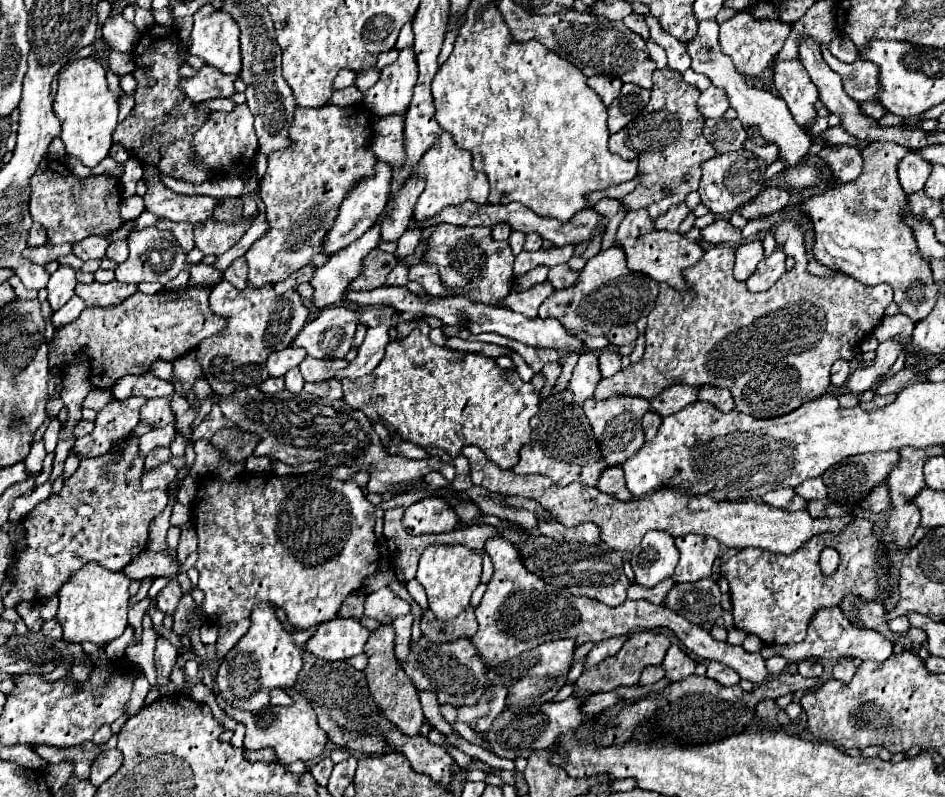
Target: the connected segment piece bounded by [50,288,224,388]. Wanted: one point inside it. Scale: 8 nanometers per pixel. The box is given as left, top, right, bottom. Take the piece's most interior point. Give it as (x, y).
(126, 339)

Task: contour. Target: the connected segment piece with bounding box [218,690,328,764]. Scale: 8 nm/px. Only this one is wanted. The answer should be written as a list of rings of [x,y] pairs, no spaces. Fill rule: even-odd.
[[[286,690],[286,692],[294,698],[292,706],[288,706],[288,708],[284,708],[284,706],[268,706],[268,708],[260,710],[260,714],[248,714],[248,712],[242,712],[242,710],[232,710],[220,698],[218,698],[218,704],[236,722],[242,722],[246,726],[246,738],[244,738],[244,748],[246,750],[260,750],[260,748],[268,748],[270,746],[270,748],[274,748],[280,764],[290,764],[290,762],[296,762],[296,760],[310,762],[318,754],[322,754],[324,746],[328,744],[328,736],[318,726],[316,712],[312,710],[312,706],[296,690]]]

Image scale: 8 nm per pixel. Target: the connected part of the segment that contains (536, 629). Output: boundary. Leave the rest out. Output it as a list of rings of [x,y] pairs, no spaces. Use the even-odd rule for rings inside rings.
[[[494,538],[486,542],[484,550],[492,558],[494,574],[488,582],[488,590],[482,602],[476,608],[476,620],[480,628],[472,638],[472,644],[476,648],[476,654],[488,664],[488,668],[496,668],[500,662],[510,660],[520,652],[532,650],[548,640],[572,638],[576,646],[582,646],[586,642],[598,644],[602,640],[624,636],[634,630],[650,630],[664,626],[670,628],[678,636],[678,640],[700,658],[722,662],[724,666],[734,668],[742,678],[752,680],[754,684],[762,684],[768,678],[764,658],[758,652],[752,654],[746,652],[742,646],[718,642],[710,636],[708,630],[688,622],[686,618],[680,618],[676,612],[668,610],[666,606],[656,606],[648,600],[626,600],[624,604],[610,608],[592,598],[572,596],[566,590],[556,590],[550,584],[546,584],[542,578],[538,578],[536,574],[524,568],[520,550],[512,542]]]

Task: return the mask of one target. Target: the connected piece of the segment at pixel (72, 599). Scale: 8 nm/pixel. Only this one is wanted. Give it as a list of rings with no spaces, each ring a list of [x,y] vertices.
[[[88,562],[84,568],[78,570],[62,588],[60,588],[60,608],[56,614],[56,620],[60,622],[64,634],[62,638],[66,642],[92,642],[98,646],[106,646],[110,640],[118,638],[126,626],[128,626],[128,584],[130,578],[122,572],[110,572],[102,566],[96,566],[96,562]]]

